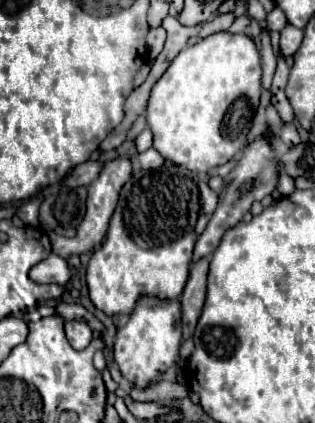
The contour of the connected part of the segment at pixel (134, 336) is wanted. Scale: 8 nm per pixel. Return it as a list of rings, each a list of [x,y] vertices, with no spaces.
[[[152,296],[140,298],[134,312],[130,314],[126,326],[118,330],[114,344],[114,360],[122,376],[136,388],[146,388],[154,378],[162,376],[168,368],[176,364],[182,332],[180,332],[180,302],[178,300],[158,300]]]

